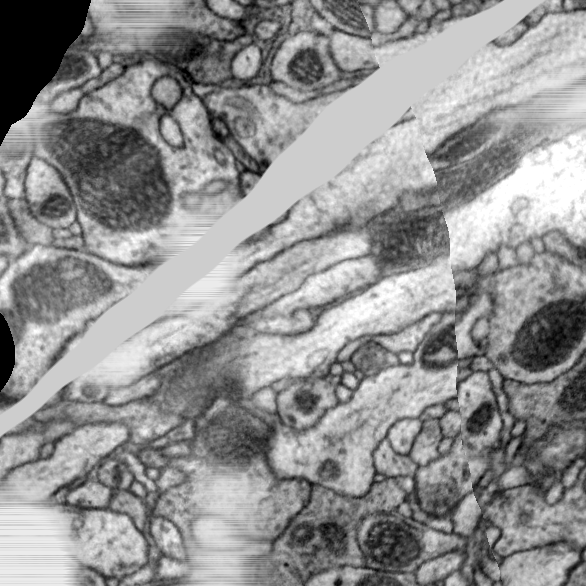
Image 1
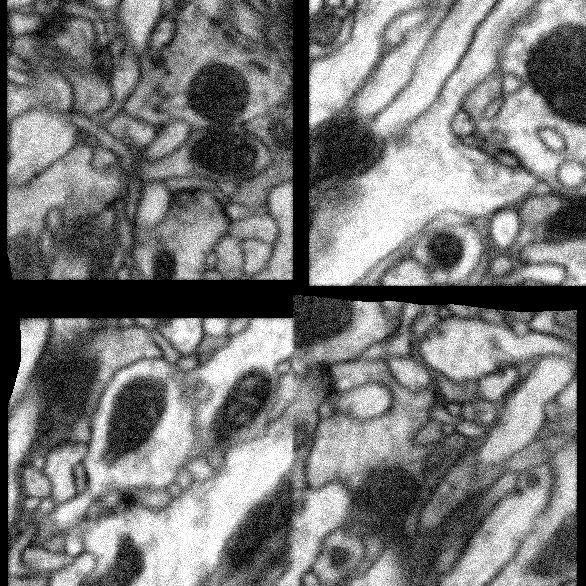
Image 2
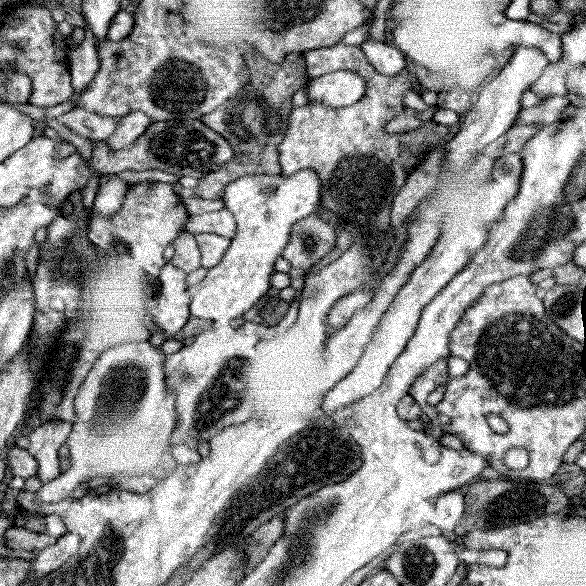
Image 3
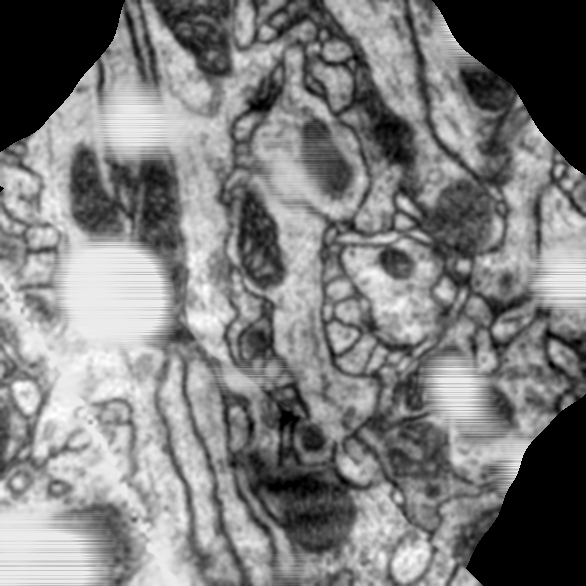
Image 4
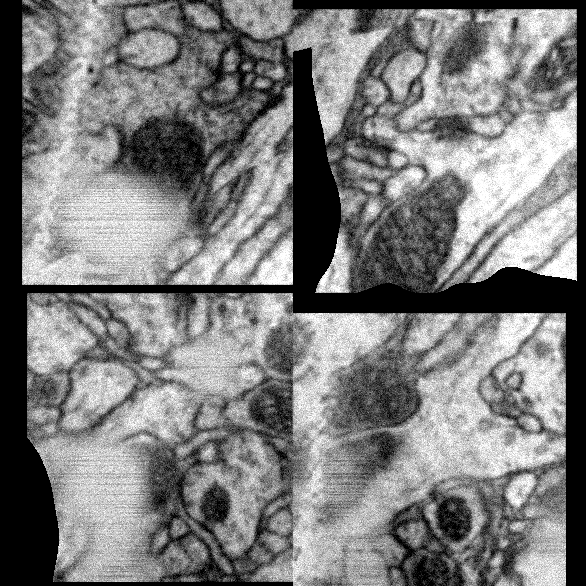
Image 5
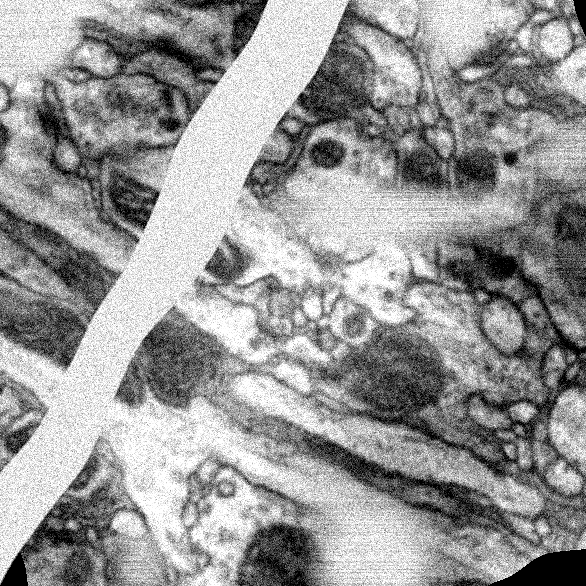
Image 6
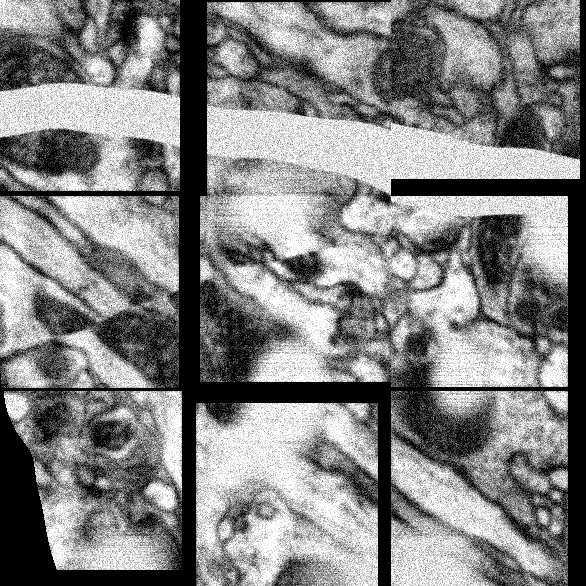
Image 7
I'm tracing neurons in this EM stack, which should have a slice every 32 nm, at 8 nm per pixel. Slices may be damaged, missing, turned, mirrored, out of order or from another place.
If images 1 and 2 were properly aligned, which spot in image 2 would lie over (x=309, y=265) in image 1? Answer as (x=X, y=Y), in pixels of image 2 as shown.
(x=412, y=88)

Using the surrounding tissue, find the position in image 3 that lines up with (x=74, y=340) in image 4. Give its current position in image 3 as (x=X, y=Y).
(x=410, y=516)

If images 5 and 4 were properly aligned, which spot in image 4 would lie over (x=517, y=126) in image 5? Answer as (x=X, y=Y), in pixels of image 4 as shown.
(x=226, y=150)

